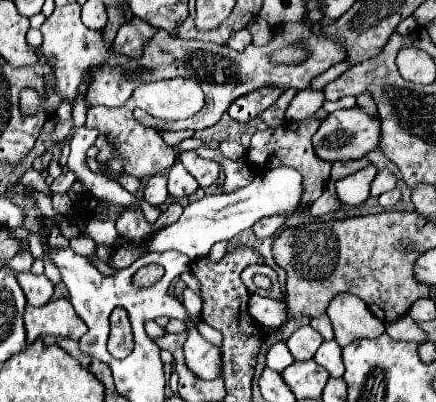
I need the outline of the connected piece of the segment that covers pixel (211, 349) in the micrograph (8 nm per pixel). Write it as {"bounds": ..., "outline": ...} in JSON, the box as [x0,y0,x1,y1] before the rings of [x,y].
{"bounds":[185,326,223,380],"outline":[[[189,326],[189,338],[185,342],[185,364],[201,380],[215,380],[223,370],[221,350],[209,344],[195,326]]]}

